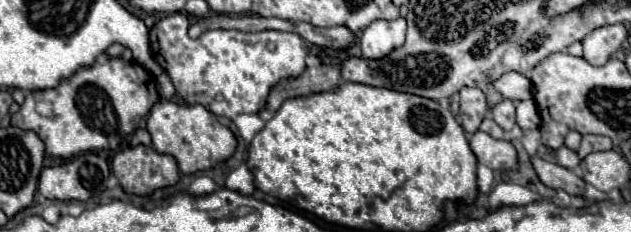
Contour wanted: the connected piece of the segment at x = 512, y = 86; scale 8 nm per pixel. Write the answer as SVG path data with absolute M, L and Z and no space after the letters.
M508 72L506 76L498 78L494 82L494 88L508 100L532 100L534 92L532 92L532 82L518 74L518 72Z

